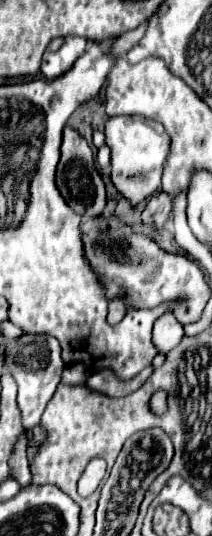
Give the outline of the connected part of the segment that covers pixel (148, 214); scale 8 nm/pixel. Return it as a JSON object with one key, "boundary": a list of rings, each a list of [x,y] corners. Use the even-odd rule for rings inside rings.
{"boundary":[[[160,192],[160,194],[156,194],[156,196],[148,202],[148,206],[144,208],[142,218],[144,218],[144,222],[152,220],[156,226],[162,226],[162,224],[168,220],[170,210],[172,210],[172,198],[168,198],[168,194]]]}

